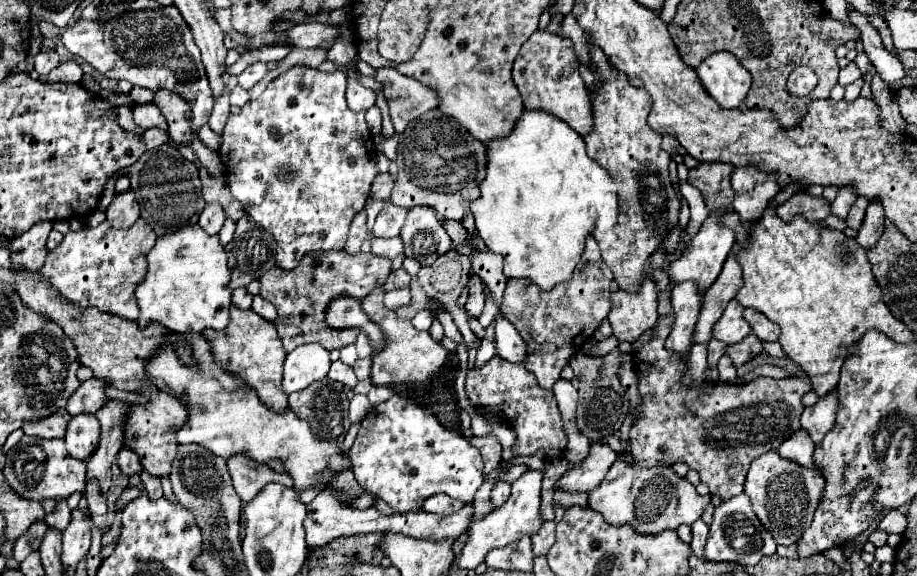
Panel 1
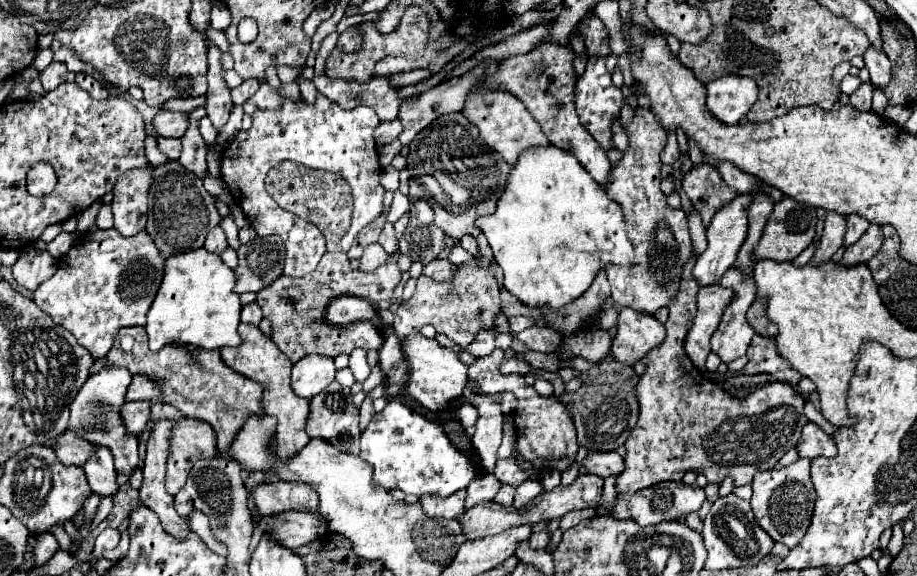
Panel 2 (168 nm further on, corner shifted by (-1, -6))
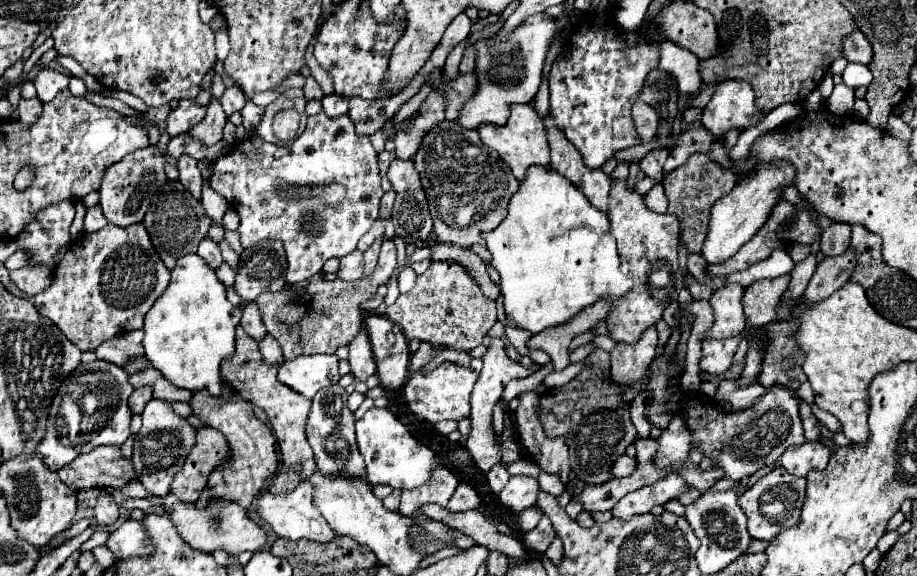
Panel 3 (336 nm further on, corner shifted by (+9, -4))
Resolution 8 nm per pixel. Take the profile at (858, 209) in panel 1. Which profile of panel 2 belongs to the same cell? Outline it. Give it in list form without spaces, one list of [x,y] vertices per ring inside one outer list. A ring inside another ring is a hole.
[[[849,215],[847,217],[847,233],[845,233],[845,245],[849,247],[849,245],[853,245],[855,241],[859,241],[859,237],[867,231],[867,227],[869,227],[869,221],[865,219],[865,217],[861,217],[861,215]]]

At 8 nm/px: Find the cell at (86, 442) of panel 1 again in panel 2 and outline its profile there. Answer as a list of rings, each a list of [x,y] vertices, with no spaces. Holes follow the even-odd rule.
[[[93,445],[95,453],[83,463],[83,471],[87,475],[87,481],[91,485],[93,491],[97,491],[99,495],[113,495],[117,493],[117,471],[113,467],[113,455],[109,451],[109,447],[101,447],[101,445]]]

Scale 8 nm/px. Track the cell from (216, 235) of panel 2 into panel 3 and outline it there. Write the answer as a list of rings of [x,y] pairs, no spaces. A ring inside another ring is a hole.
[[[207,239],[207,241],[201,241],[201,245],[199,245],[199,249],[197,249],[197,255],[215,271],[215,269],[219,269],[219,265],[223,263],[223,259],[221,259],[221,251],[219,251],[219,245],[217,243],[213,243],[211,239]]]

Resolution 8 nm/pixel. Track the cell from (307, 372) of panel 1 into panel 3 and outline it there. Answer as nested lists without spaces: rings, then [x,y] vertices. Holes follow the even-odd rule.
[[[335,355],[297,357],[279,367],[279,381],[309,399],[313,399],[319,389],[329,387],[339,379],[339,359]]]

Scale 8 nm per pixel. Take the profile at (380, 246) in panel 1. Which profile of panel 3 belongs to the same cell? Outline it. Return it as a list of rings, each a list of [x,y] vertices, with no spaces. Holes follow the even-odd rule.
[[[355,251],[349,253],[347,257],[343,257],[339,261],[339,269],[337,269],[337,277],[343,281],[355,281],[363,277],[363,253]]]

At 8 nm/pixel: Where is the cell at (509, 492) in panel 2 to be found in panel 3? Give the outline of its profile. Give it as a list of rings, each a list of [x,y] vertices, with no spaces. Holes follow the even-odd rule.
[[[497,463],[497,465],[487,473],[487,481],[489,481],[493,493],[499,493],[499,491],[503,489],[503,485],[507,485],[509,477],[511,477],[511,475],[509,475],[507,467],[501,465],[501,463]]]

